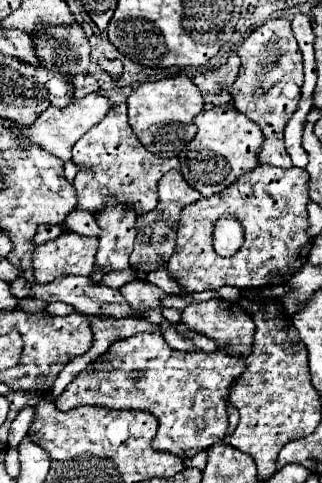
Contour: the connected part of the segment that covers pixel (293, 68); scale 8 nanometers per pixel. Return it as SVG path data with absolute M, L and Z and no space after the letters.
M282 18L264 22L240 44L236 54L240 56L242 66L236 82L230 88L230 94L234 106L242 114L252 118L264 134L264 142L258 152L258 162L272 164L278 168L290 168L292 160L284 148L284 128L298 108L302 94L300 90L304 82L302 52L296 44L290 22Z

